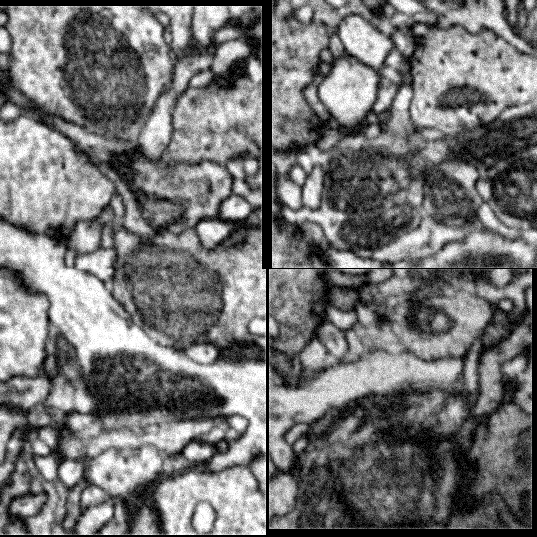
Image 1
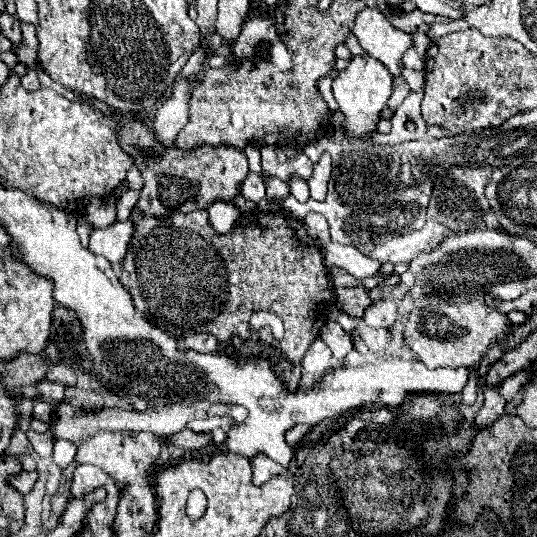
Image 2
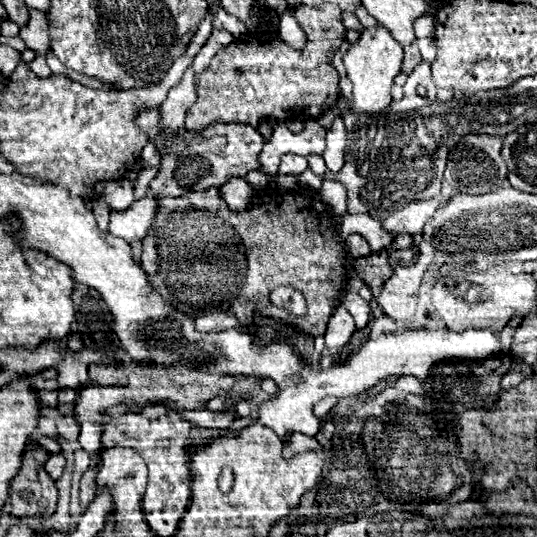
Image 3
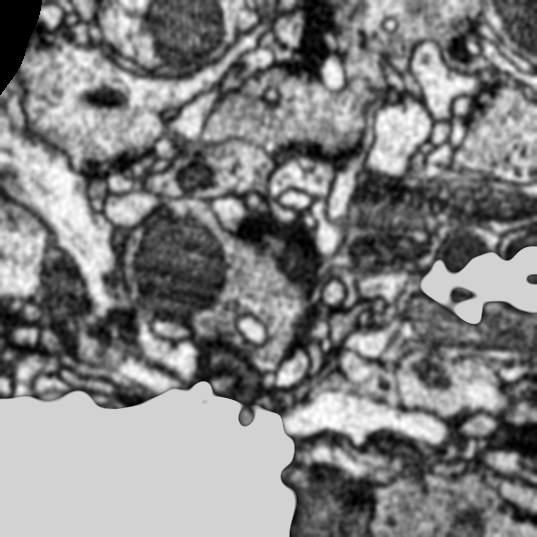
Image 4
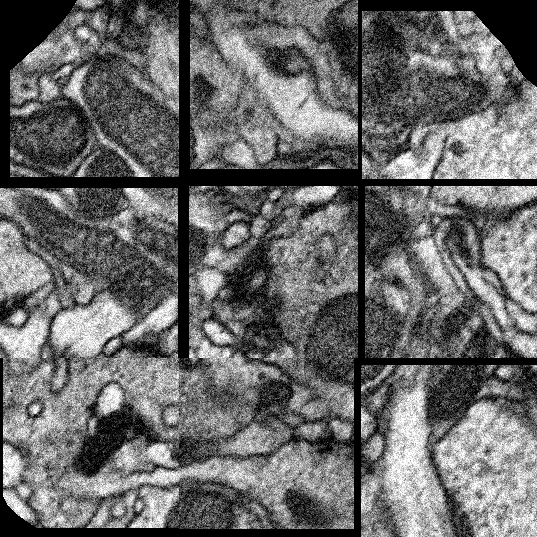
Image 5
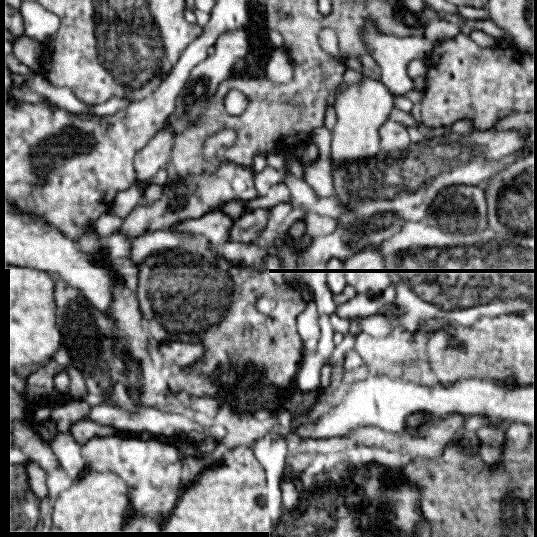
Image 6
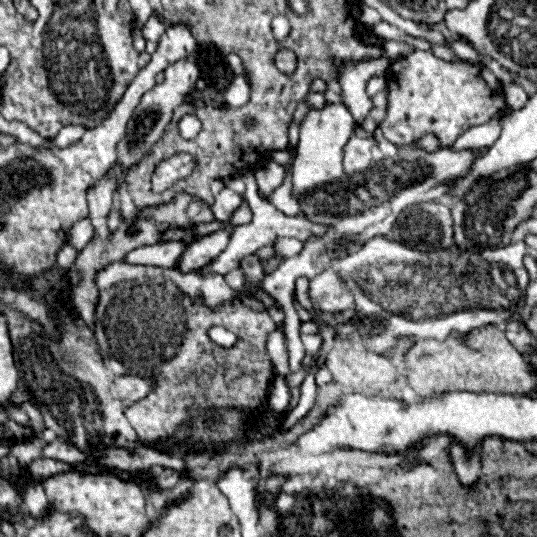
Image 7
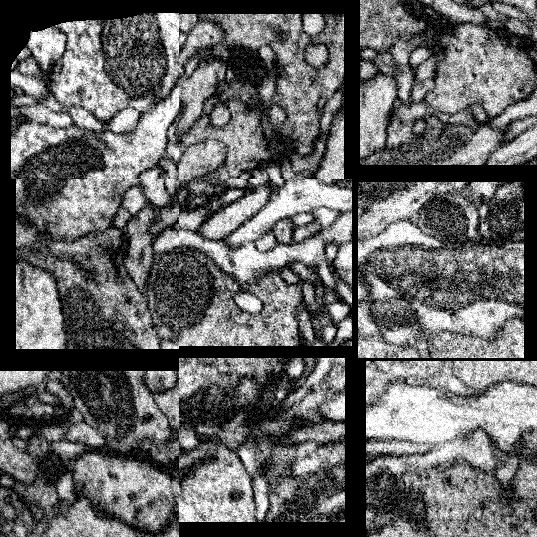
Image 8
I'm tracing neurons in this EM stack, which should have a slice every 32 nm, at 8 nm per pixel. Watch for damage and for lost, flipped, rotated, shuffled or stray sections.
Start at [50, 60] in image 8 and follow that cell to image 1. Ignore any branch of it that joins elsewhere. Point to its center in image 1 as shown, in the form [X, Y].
[0, 38]

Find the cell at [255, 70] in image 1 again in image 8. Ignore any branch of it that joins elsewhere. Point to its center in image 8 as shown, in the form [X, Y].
[267, 88]

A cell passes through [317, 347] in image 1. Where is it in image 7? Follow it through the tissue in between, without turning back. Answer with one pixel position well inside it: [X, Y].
[357, 208]

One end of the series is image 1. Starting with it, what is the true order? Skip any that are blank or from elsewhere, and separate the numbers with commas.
1, 2, 3, 4, 5, 6, 7, 8

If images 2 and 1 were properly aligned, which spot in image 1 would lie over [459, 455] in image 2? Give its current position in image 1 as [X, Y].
[461, 447]

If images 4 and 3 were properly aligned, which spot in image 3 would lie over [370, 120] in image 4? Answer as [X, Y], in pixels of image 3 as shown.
[341, 69]

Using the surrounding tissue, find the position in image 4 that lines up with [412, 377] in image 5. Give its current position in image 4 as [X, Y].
[103, 277]

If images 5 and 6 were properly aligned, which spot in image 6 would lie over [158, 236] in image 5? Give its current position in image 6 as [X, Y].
[380, 226]

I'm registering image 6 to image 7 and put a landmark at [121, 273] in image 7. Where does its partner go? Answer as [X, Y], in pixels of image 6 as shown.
[162, 246]

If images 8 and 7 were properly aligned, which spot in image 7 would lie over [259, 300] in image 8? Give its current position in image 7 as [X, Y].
[231, 335]

